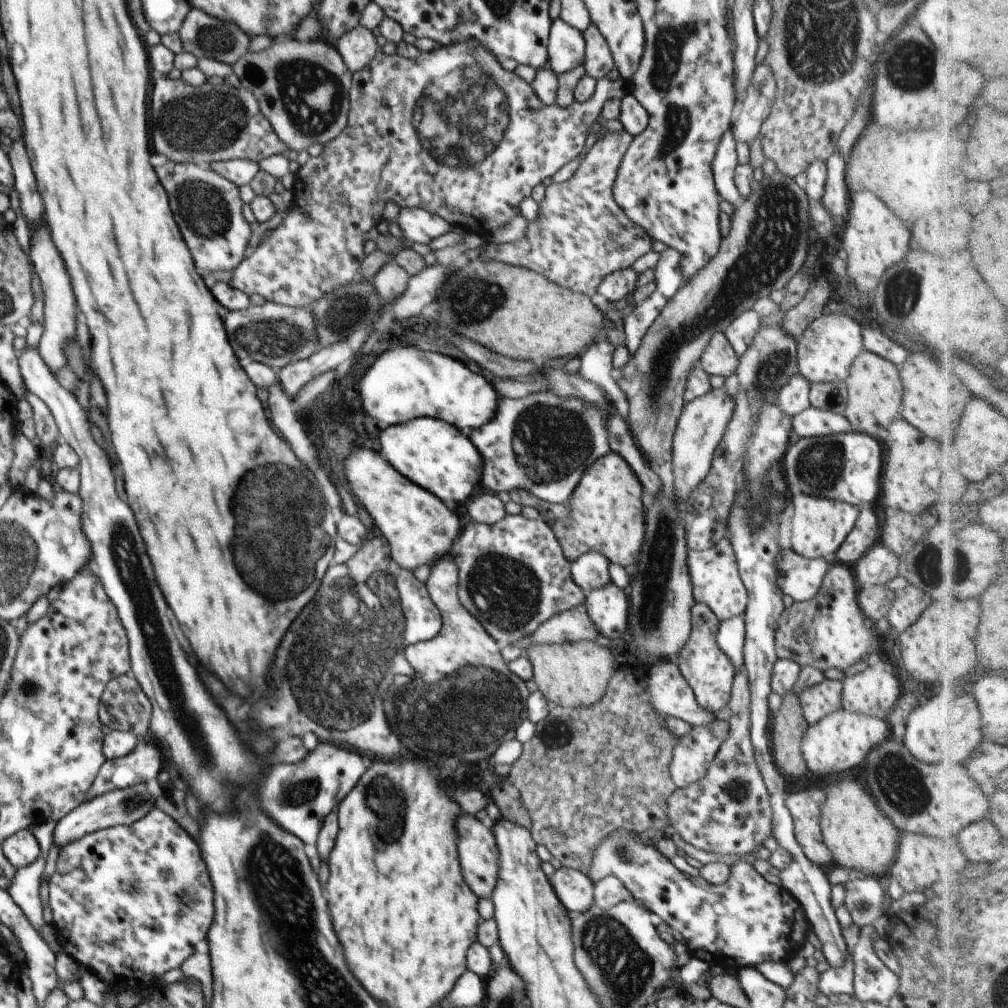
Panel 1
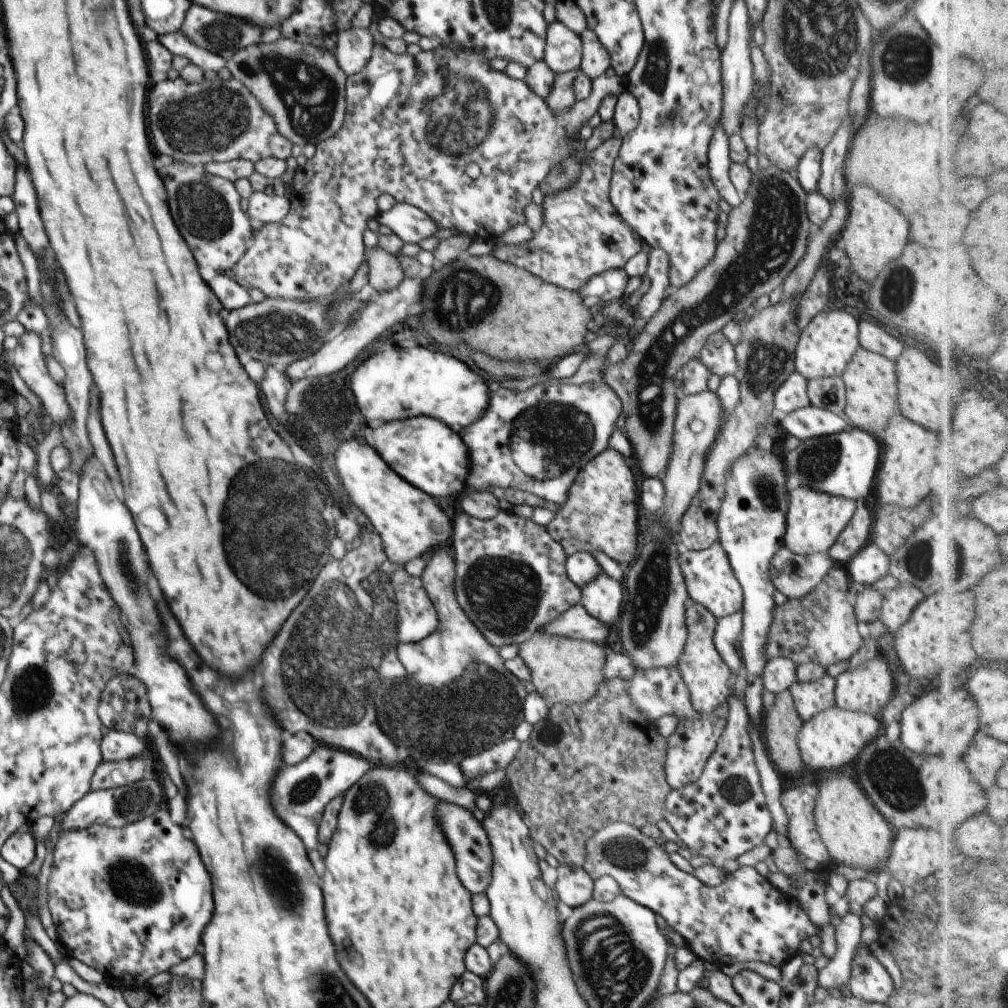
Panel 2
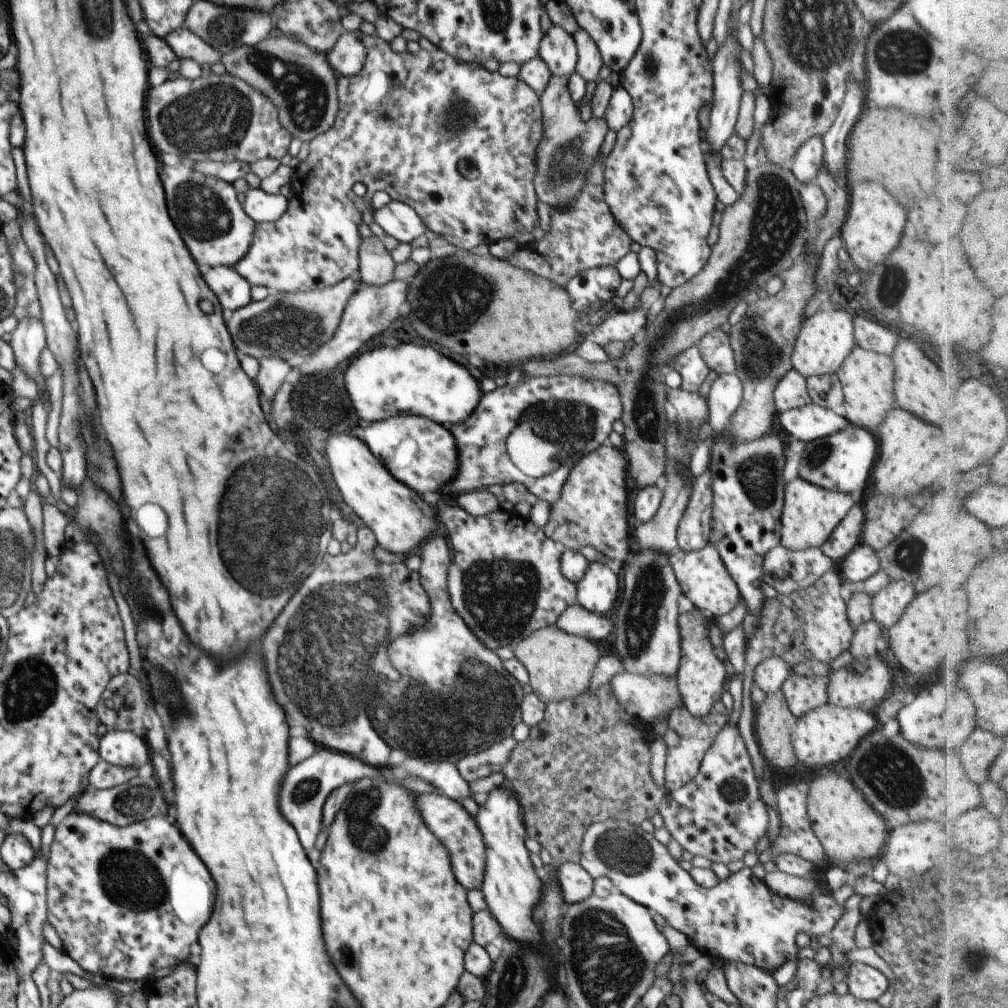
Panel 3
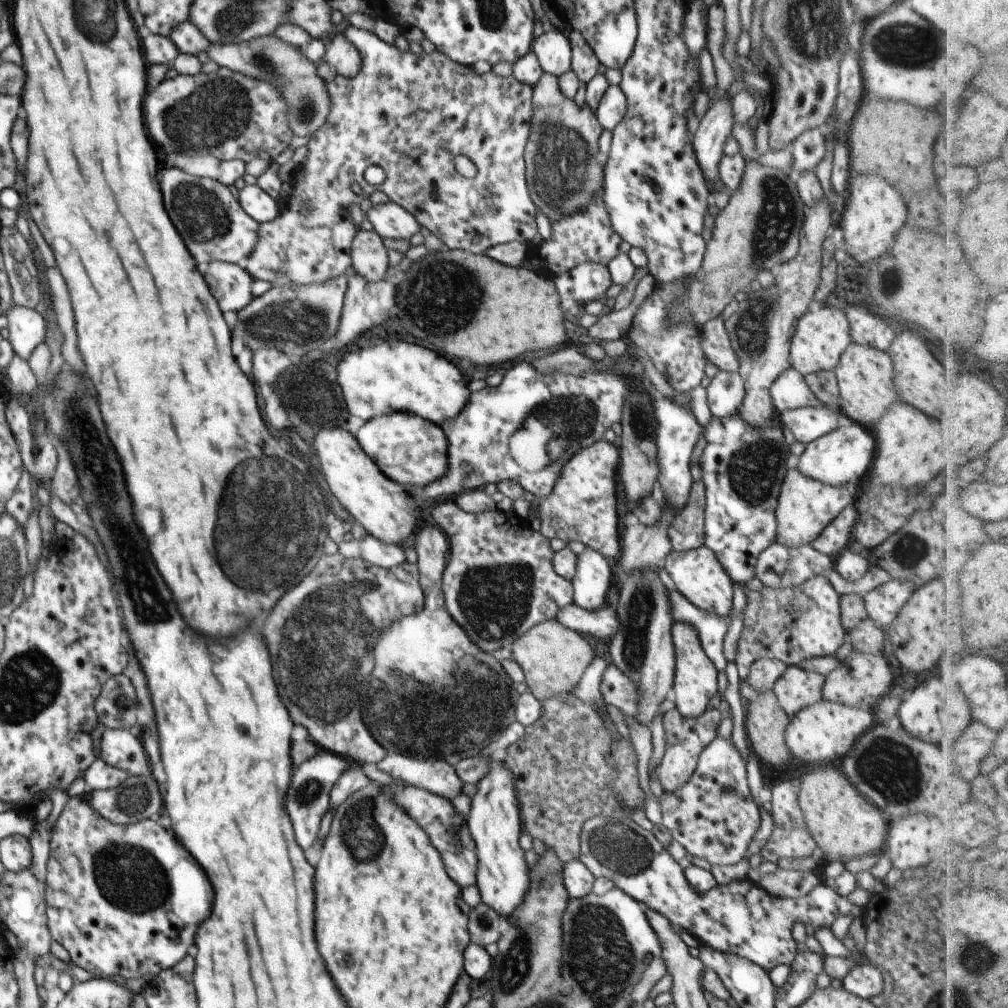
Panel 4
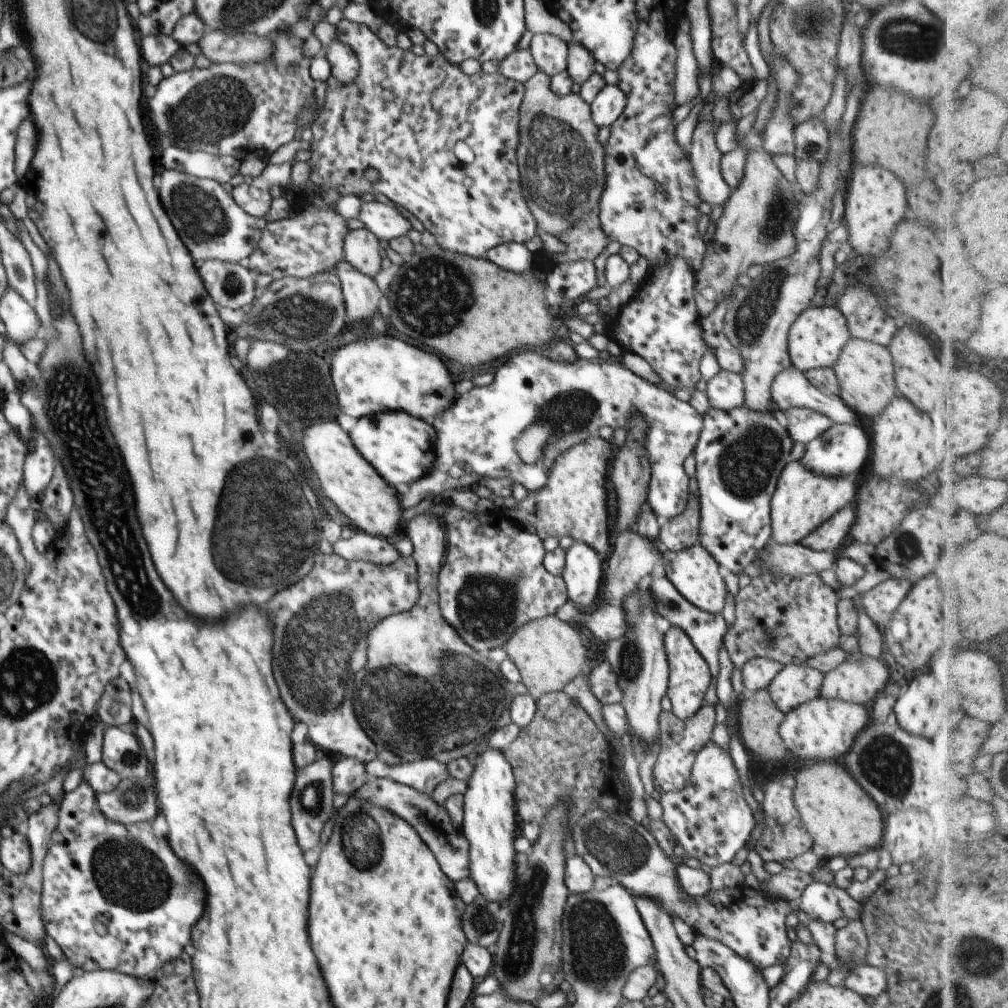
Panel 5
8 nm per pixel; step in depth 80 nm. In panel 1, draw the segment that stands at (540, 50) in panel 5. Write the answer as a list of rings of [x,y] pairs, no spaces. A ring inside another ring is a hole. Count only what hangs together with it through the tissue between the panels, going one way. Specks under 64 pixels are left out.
[[[557,19],[552,22],[547,54],[551,70],[557,76],[583,65],[585,49],[582,33],[574,30],[564,20]]]

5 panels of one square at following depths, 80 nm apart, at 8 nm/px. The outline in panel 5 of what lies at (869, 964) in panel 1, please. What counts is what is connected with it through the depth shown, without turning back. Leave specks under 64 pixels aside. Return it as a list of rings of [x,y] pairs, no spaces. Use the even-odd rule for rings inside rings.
[[[860,963],[844,980],[843,986],[856,992],[860,997],[876,999],[888,987],[888,978],[880,968]]]

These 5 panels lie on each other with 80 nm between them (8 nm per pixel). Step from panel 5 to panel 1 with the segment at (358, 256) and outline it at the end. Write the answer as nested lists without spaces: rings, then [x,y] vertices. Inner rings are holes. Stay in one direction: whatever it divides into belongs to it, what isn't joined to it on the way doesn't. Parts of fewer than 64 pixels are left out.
[[[392,260],[379,269],[371,282],[379,296],[387,303],[392,303],[402,296],[408,286],[409,278],[409,274]]]

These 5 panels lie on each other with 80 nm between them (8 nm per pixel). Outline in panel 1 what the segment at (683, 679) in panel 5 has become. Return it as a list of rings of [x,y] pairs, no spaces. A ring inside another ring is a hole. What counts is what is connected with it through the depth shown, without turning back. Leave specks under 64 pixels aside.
[[[694,603],[691,608],[691,633],[686,644],[677,654],[676,664],[694,691],[698,704],[710,712],[718,712],[731,699],[733,680],[737,674],[735,666],[717,643],[721,621],[704,603]]]

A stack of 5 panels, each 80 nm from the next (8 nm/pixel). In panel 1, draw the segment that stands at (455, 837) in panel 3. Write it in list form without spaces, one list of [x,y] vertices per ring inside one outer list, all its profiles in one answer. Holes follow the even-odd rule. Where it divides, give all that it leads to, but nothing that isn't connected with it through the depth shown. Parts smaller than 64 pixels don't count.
[[[460,812],[458,818],[454,820],[454,832],[458,834],[458,858],[460,858],[460,868],[462,876],[468,888],[479,898],[490,899],[496,880],[498,878],[498,860],[500,855],[498,846],[494,840],[494,832],[491,828],[487,828],[482,822],[466,812]]]

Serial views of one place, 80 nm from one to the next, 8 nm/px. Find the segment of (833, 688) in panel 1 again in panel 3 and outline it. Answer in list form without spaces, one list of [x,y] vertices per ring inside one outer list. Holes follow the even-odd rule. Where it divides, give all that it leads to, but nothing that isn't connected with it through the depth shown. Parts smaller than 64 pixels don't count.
[[[792,672],[780,686],[788,710],[794,714],[794,717],[800,718],[806,712],[827,704],[828,682],[830,682],[829,676],[806,677]]]

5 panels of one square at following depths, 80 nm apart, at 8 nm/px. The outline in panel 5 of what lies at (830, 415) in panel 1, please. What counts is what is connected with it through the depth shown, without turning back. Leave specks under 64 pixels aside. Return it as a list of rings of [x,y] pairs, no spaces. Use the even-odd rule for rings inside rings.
[[[804,407],[786,409],[784,416],[788,419],[787,432],[792,441],[805,445],[834,425],[828,416]]]

